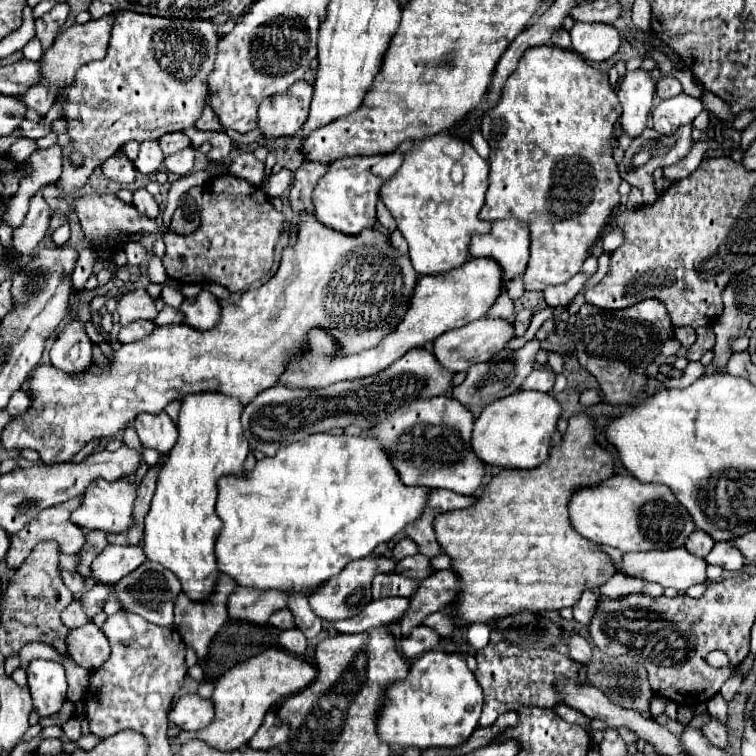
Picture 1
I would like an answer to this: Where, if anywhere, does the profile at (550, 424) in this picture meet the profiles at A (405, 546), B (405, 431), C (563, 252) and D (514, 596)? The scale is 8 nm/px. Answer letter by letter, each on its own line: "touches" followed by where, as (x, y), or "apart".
A: apart
B: touches (471, 444)
C: apart
D: touches (530, 468)

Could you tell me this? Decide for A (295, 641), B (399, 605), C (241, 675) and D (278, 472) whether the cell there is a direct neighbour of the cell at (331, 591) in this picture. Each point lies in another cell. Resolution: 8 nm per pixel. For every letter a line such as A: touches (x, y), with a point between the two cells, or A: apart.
A: apart
B: touches (354, 615)
C: apart
D: touches (326, 581)

